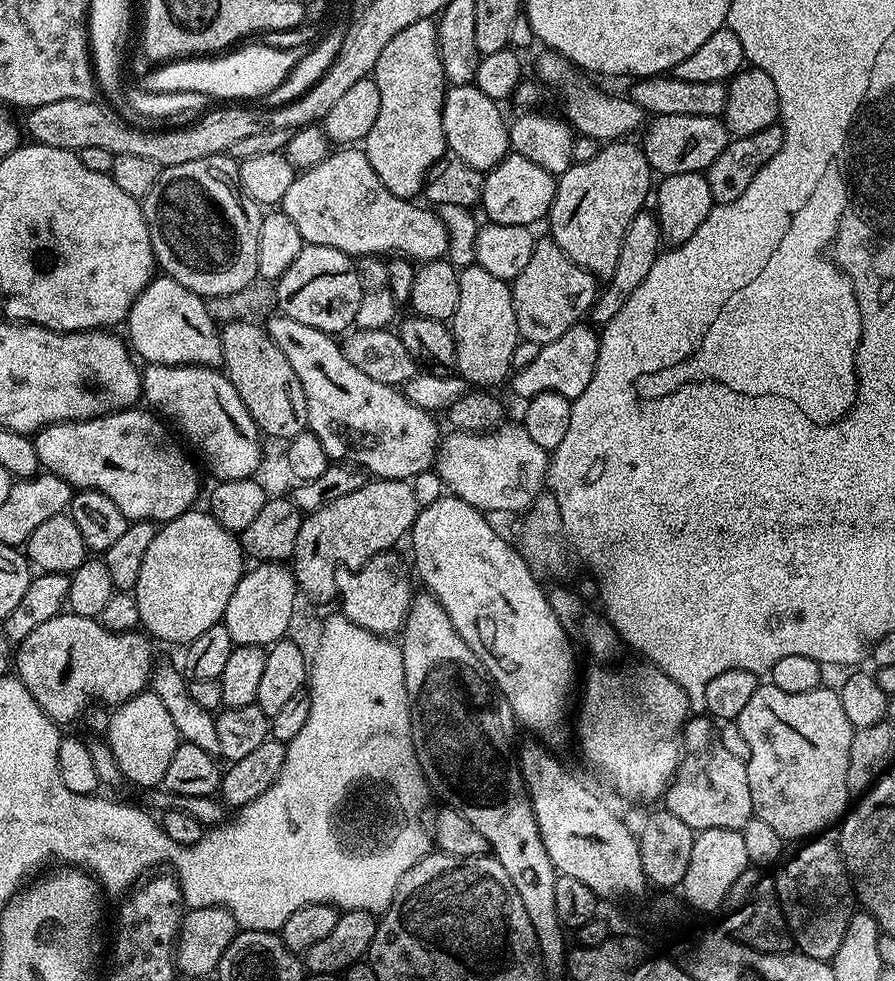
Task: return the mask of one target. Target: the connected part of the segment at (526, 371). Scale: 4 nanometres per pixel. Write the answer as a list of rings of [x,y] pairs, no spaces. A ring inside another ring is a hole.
[[[581,322],[570,326],[562,338],[554,338],[554,342],[540,345],[538,358],[530,362],[530,366],[515,369],[510,376],[510,385],[521,398],[537,396],[543,392],[557,392],[568,400],[576,400],[590,378],[594,378],[594,366],[598,366],[598,350],[600,338],[597,329],[591,323]]]

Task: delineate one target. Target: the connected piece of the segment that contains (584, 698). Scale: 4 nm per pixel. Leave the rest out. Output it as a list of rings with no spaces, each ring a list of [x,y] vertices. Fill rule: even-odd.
[[[639,662],[632,668],[632,672],[619,672],[618,669],[612,668],[616,666],[596,666],[596,669],[589,674],[584,680],[584,693],[580,696],[580,717],[576,720],[576,740],[580,743],[580,752],[584,755],[584,760],[617,792],[620,796],[625,796],[628,800],[633,800],[636,804],[652,804],[661,799],[669,784],[672,782],[673,776],[676,775],[676,767],[680,764],[682,755],[682,737],[684,735],[684,726],[690,719],[690,701],[688,695],[682,690],[682,686],[678,686],[678,682],[674,682],[674,678],[670,678],[662,671],[661,668],[647,662]]]

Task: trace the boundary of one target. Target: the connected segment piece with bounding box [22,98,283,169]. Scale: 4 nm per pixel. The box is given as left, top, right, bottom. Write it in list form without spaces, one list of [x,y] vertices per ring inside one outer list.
[[[62,98],[62,102],[46,102],[46,106],[27,109],[25,116],[28,117],[25,118],[24,124],[22,123],[23,131],[29,141],[38,144],[70,150],[77,154],[86,146],[99,146],[102,150],[110,150],[116,156],[134,154],[138,158],[150,158],[150,162],[166,169],[170,166],[182,166],[182,162],[194,162],[194,158],[227,153],[242,138],[283,129],[282,120],[280,124],[276,122],[278,110],[275,106],[212,106],[203,114],[197,115],[193,119],[196,121],[185,128],[143,132],[142,129],[127,124],[118,113],[96,103],[95,99]]]

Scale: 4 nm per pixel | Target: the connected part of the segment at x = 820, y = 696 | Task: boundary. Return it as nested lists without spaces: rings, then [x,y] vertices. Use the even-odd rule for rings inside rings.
[[[771,682],[761,683],[754,690],[754,695],[750,702],[746,702],[742,714],[734,721],[742,730],[742,735],[746,738],[746,743],[750,745],[750,756],[747,757],[748,777],[750,778],[750,798],[752,799],[752,814],[762,818],[762,822],[767,822],[772,829],[782,834],[785,842],[804,842],[809,838],[819,837],[824,834],[827,828],[835,829],[843,821],[844,813],[848,810],[850,797],[848,795],[848,771],[850,770],[850,746],[854,729],[850,718],[846,718],[846,710],[842,710],[842,698],[835,687],[827,688],[821,686],[810,690],[806,694],[786,694],[786,690],[778,690]]]

